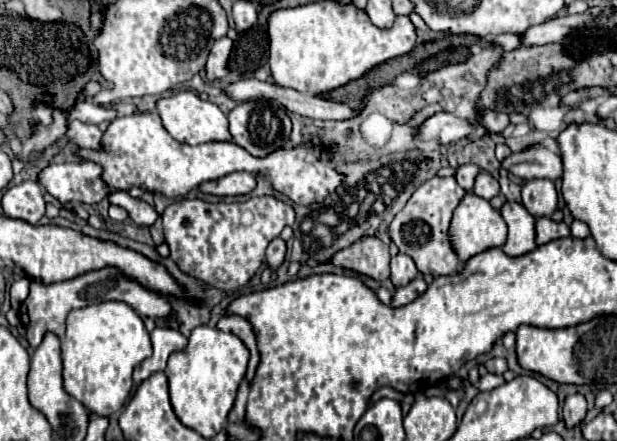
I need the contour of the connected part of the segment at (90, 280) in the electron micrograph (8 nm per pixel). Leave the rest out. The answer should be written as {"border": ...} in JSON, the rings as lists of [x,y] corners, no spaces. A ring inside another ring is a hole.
{"border":[[[103,268],[103,270],[93,270],[83,276],[77,276],[73,280],[65,282],[55,282],[55,284],[43,284],[43,282],[31,282],[31,290],[27,300],[21,306],[21,320],[27,328],[27,342],[31,348],[37,348],[45,336],[45,332],[55,332],[59,338],[65,336],[65,318],[71,310],[83,308],[89,304],[99,304],[107,300],[117,300],[129,304],[139,316],[149,316],[149,318],[161,318],[171,314],[171,306],[165,296],[143,288],[135,280],[119,274],[115,268]]]}

